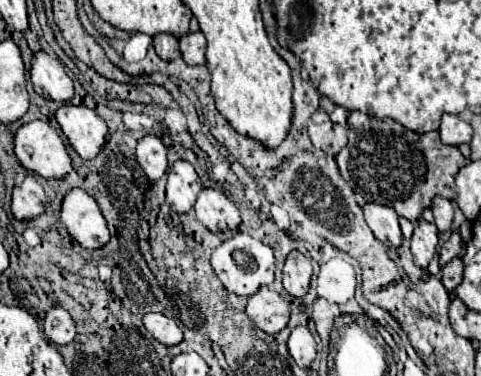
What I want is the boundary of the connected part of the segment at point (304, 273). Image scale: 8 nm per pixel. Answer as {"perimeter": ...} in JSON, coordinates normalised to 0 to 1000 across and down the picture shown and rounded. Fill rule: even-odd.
{"perimeter":[[[607,665],[586,713],[586,750],[595,777],[620,793],[632,787],[644,761],[644,734],[649,734],[644,686],[624,665]]]}

